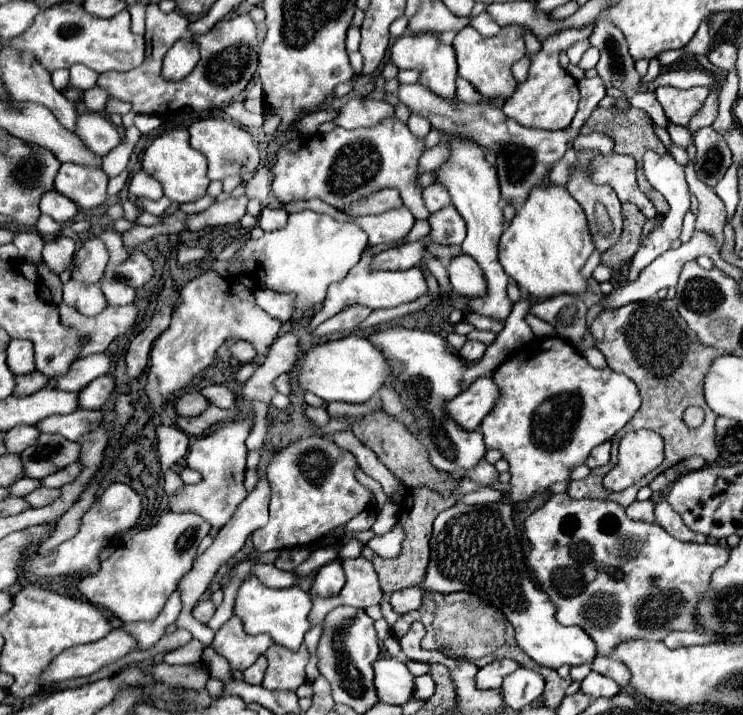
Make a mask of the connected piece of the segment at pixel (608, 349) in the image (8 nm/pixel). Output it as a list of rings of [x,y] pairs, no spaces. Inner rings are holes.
[[[666,298],[666,300],[646,300],[646,302],[632,302],[626,304],[614,312],[602,312],[596,316],[596,320],[590,326],[592,336],[596,338],[596,348],[606,356],[608,366],[614,372],[620,372],[628,376],[640,390],[642,396],[642,406],[638,412],[632,416],[632,420],[616,432],[612,438],[612,458],[606,466],[600,466],[592,470],[584,480],[570,482],[568,486],[568,496],[572,498],[606,498],[612,502],[618,502],[620,506],[630,506],[636,500],[636,494],[642,486],[650,484],[654,476],[664,472],[666,468],[674,466],[676,462],[688,458],[688,456],[704,456],[704,460],[710,464],[718,458],[718,448],[716,448],[716,414],[708,408],[704,394],[702,394],[702,382],[712,366],[712,360],[716,356],[722,356],[726,352],[720,352],[718,348],[700,344],[696,332],[692,332],[686,326],[686,320],[678,314],[676,302]],[[688,406],[702,406],[706,410],[706,420],[700,428],[688,428],[682,420],[682,414]],[[628,430],[654,430],[664,438],[666,444],[666,456],[664,462],[648,474],[642,482],[622,490],[622,492],[604,492],[602,496],[602,478],[614,468],[616,464],[616,450],[618,450],[618,440],[622,434]]]

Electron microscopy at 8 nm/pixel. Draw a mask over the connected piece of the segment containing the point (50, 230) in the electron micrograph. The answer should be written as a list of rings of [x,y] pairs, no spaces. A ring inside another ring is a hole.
[[[40,216],[38,222],[36,222],[36,230],[44,236],[44,238],[50,238],[50,236],[58,236],[60,232],[60,224],[54,222],[50,216]]]

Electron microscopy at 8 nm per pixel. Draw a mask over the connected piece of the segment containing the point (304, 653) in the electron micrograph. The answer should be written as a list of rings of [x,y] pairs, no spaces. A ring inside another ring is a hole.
[[[270,646],[264,654],[268,658],[268,670],[262,680],[262,686],[268,690],[296,690],[306,682],[304,666],[310,660],[306,646],[298,652],[290,652],[282,646]]]

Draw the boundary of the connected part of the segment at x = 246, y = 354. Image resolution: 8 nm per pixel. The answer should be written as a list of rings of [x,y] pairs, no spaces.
[[[236,340],[234,346],[230,348],[230,352],[232,352],[242,364],[252,362],[252,358],[256,356],[256,350],[252,348],[252,344],[248,344],[248,342],[244,342],[244,340]]]

